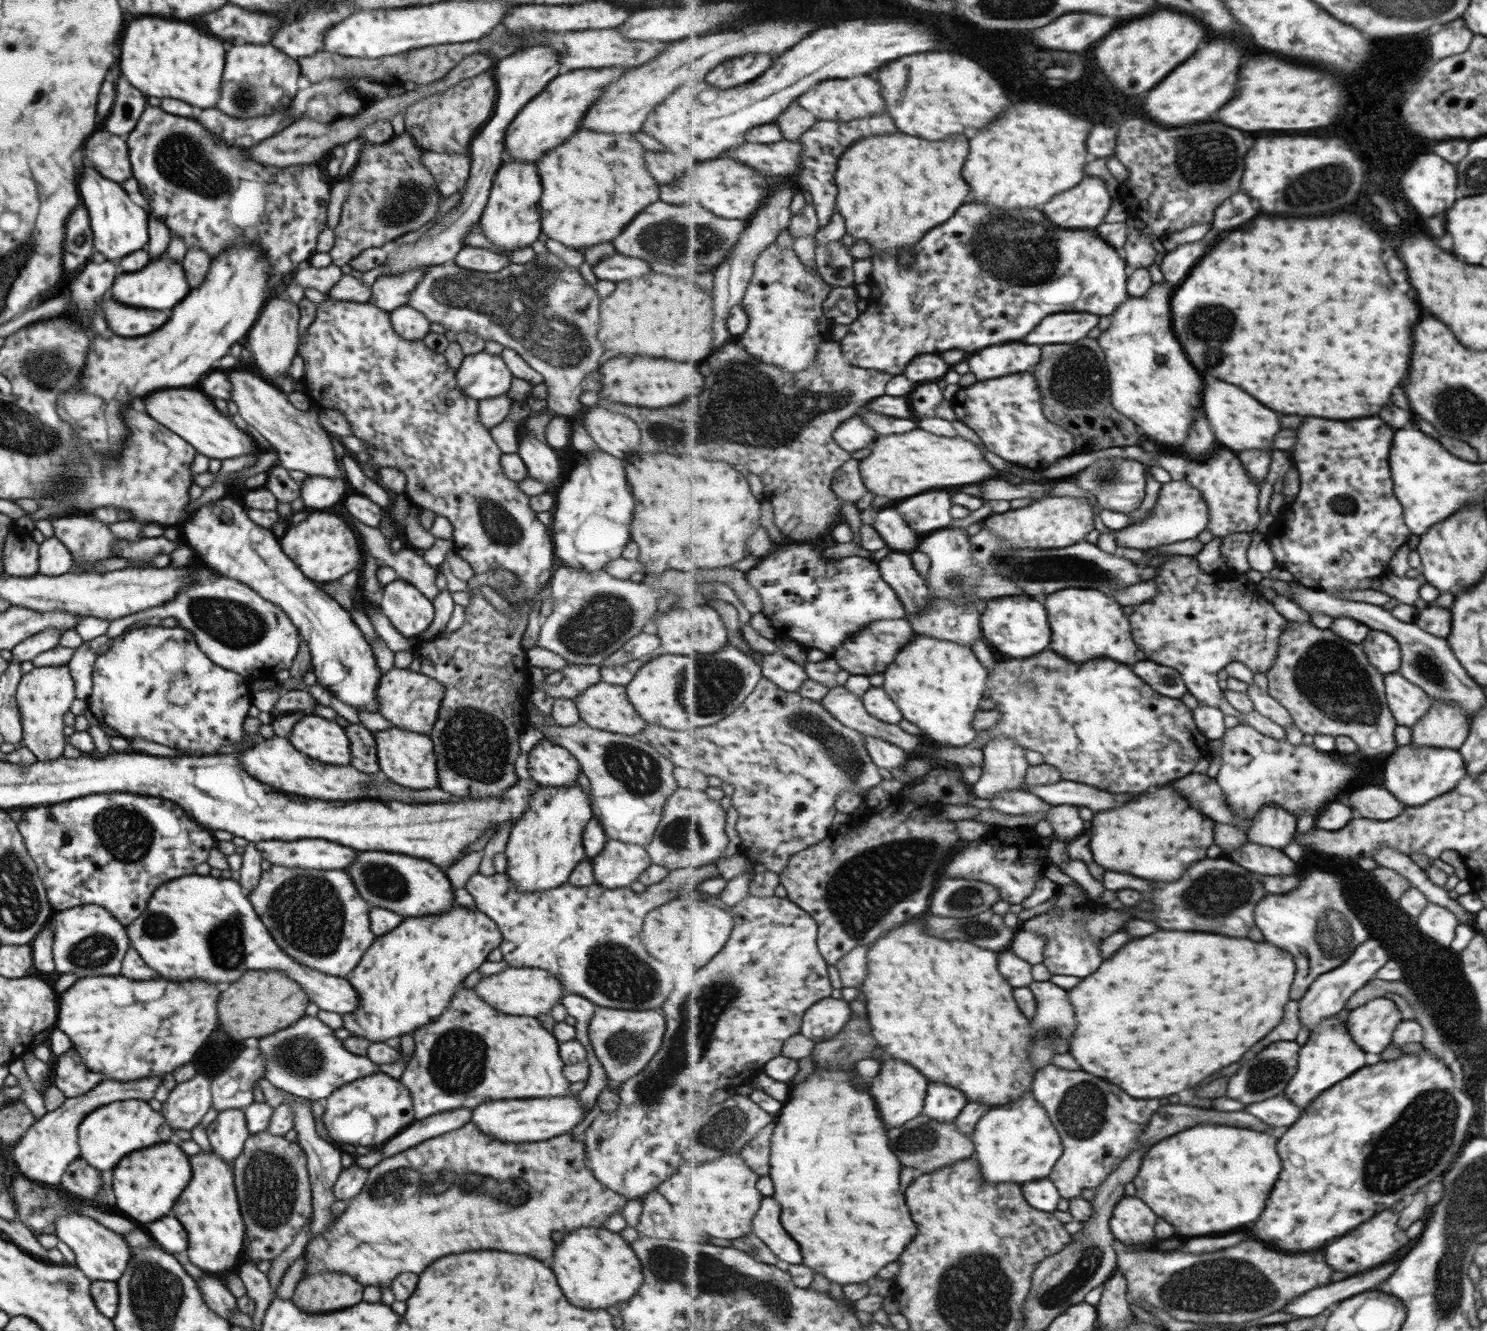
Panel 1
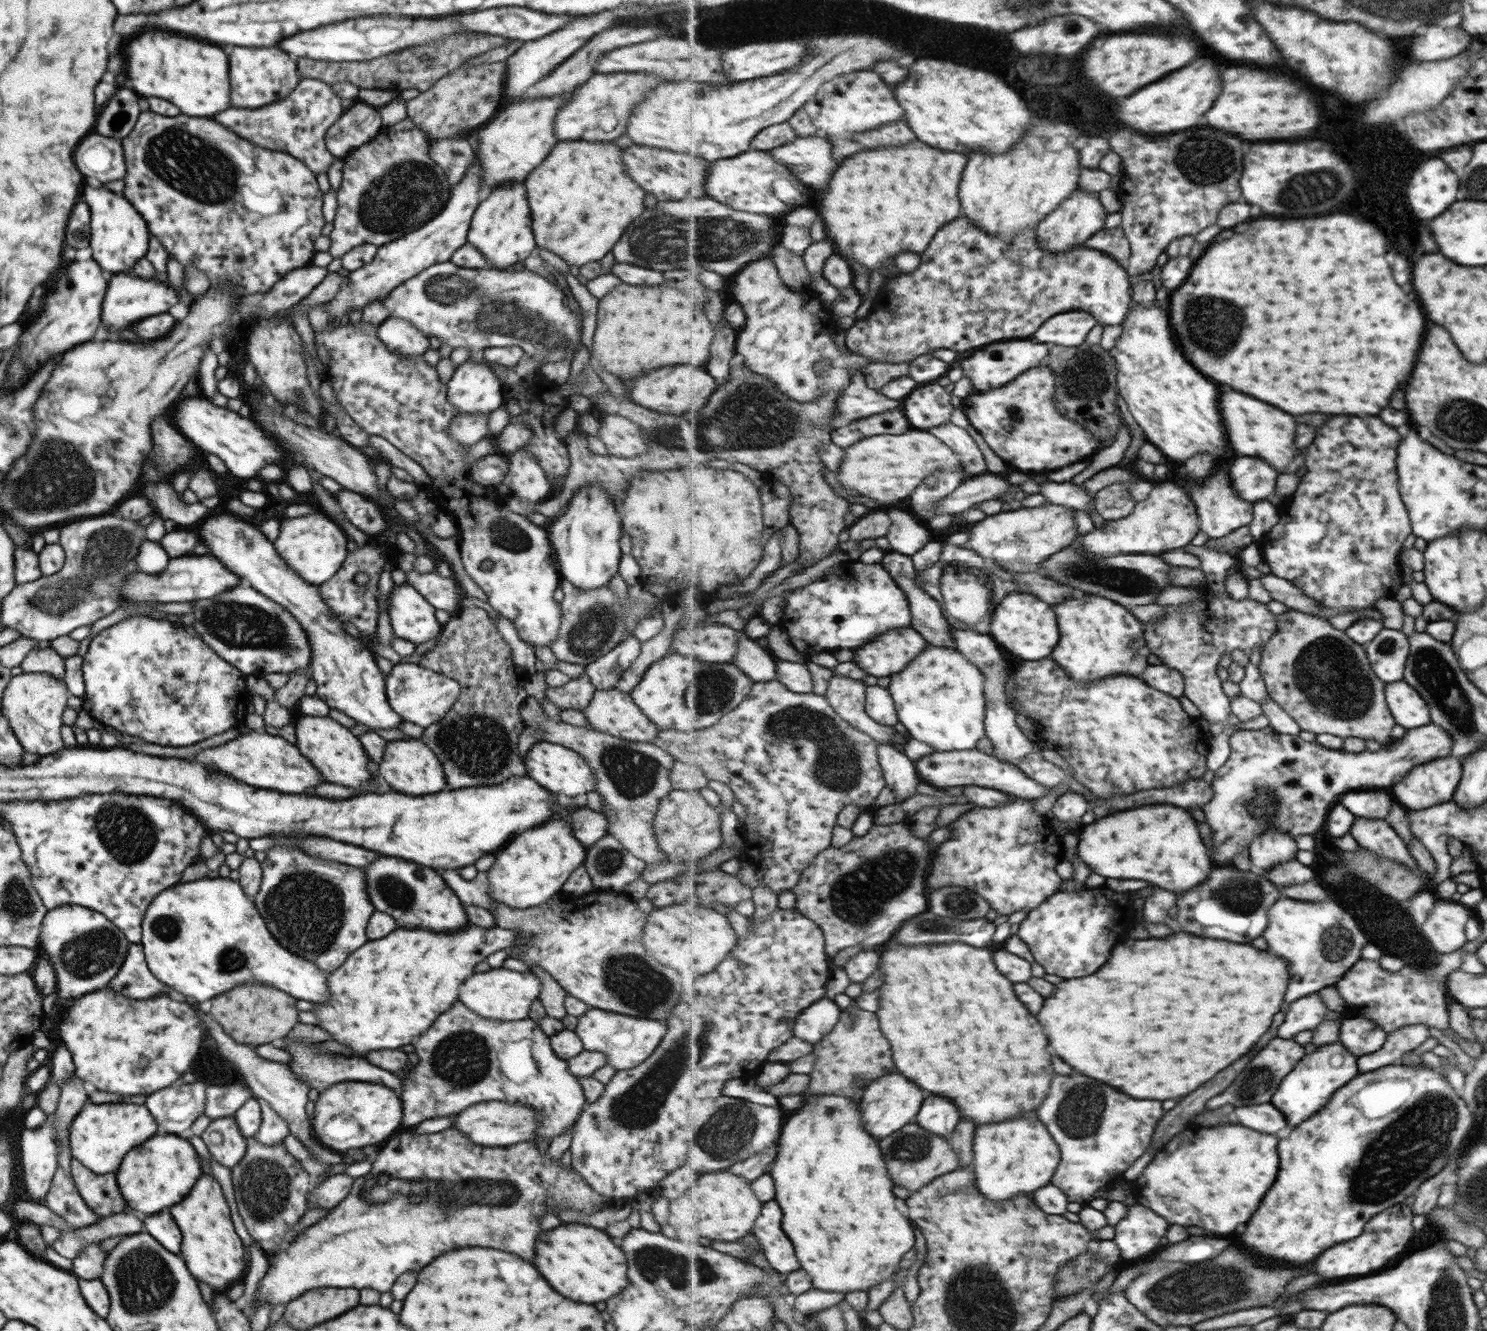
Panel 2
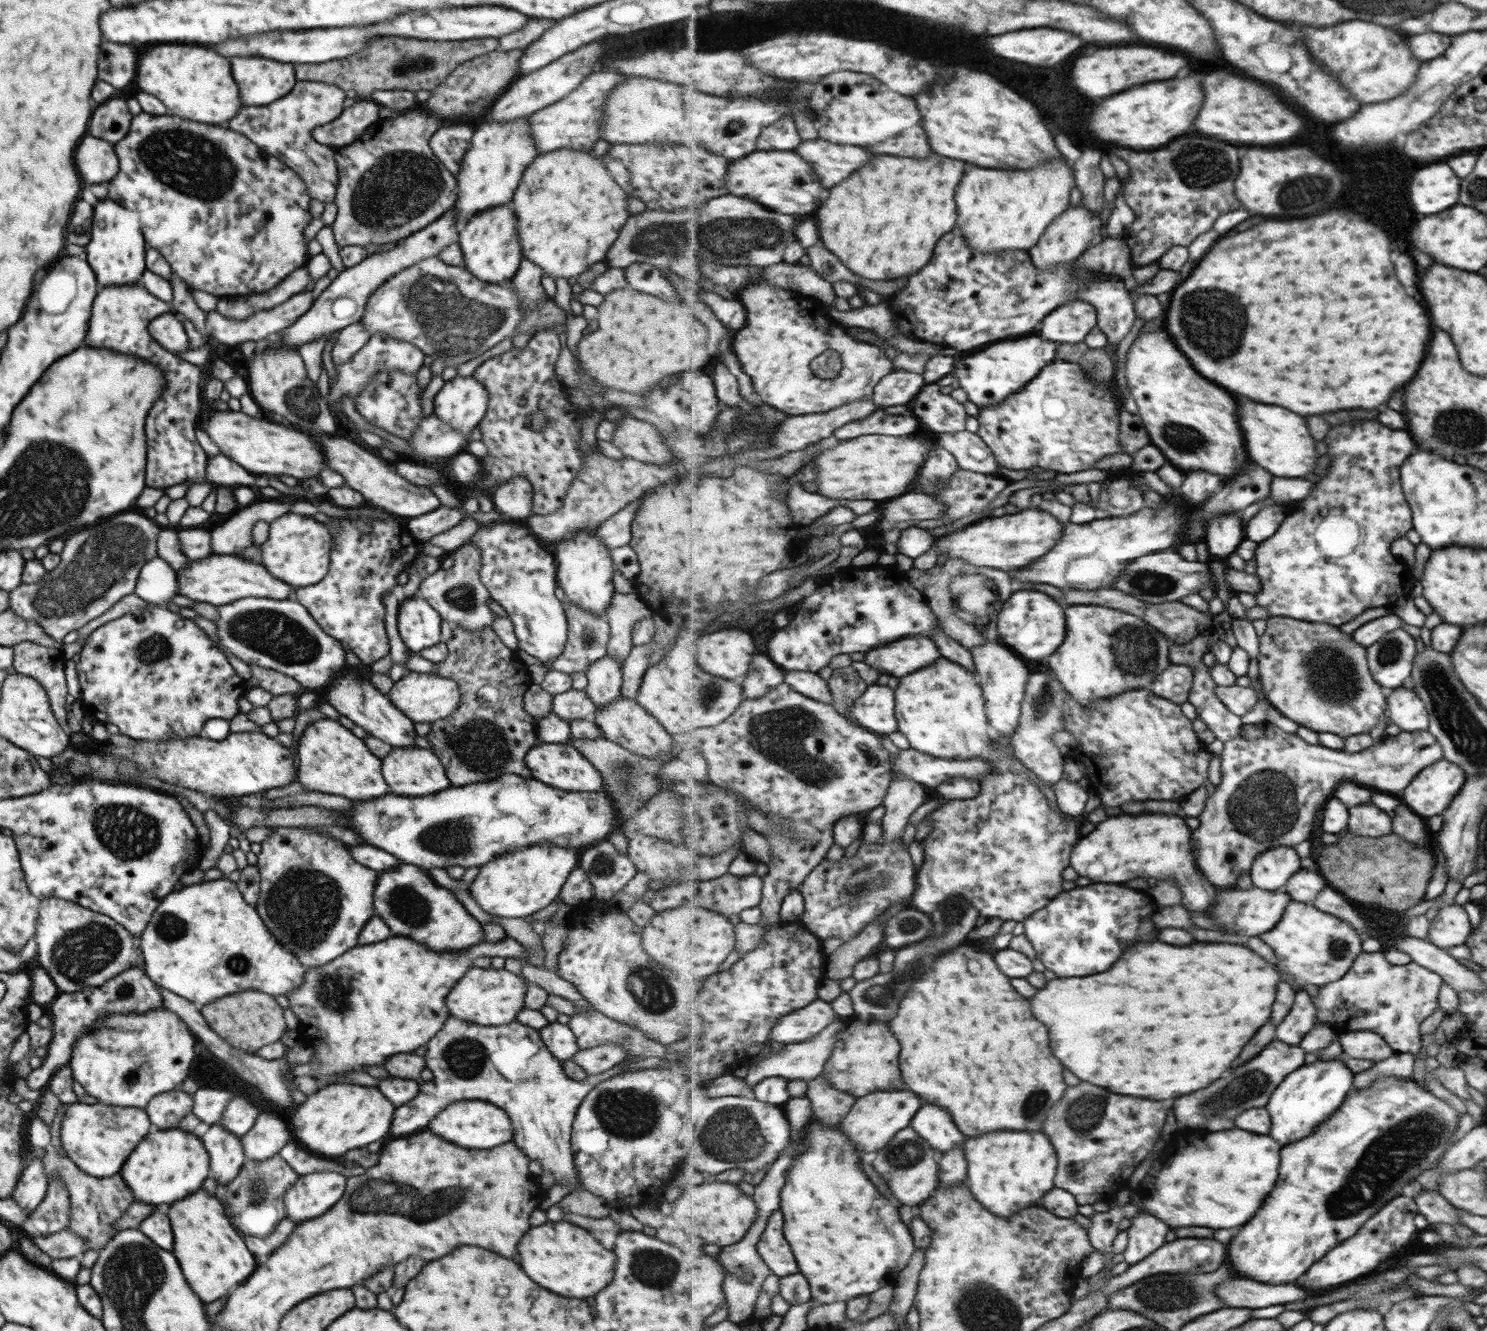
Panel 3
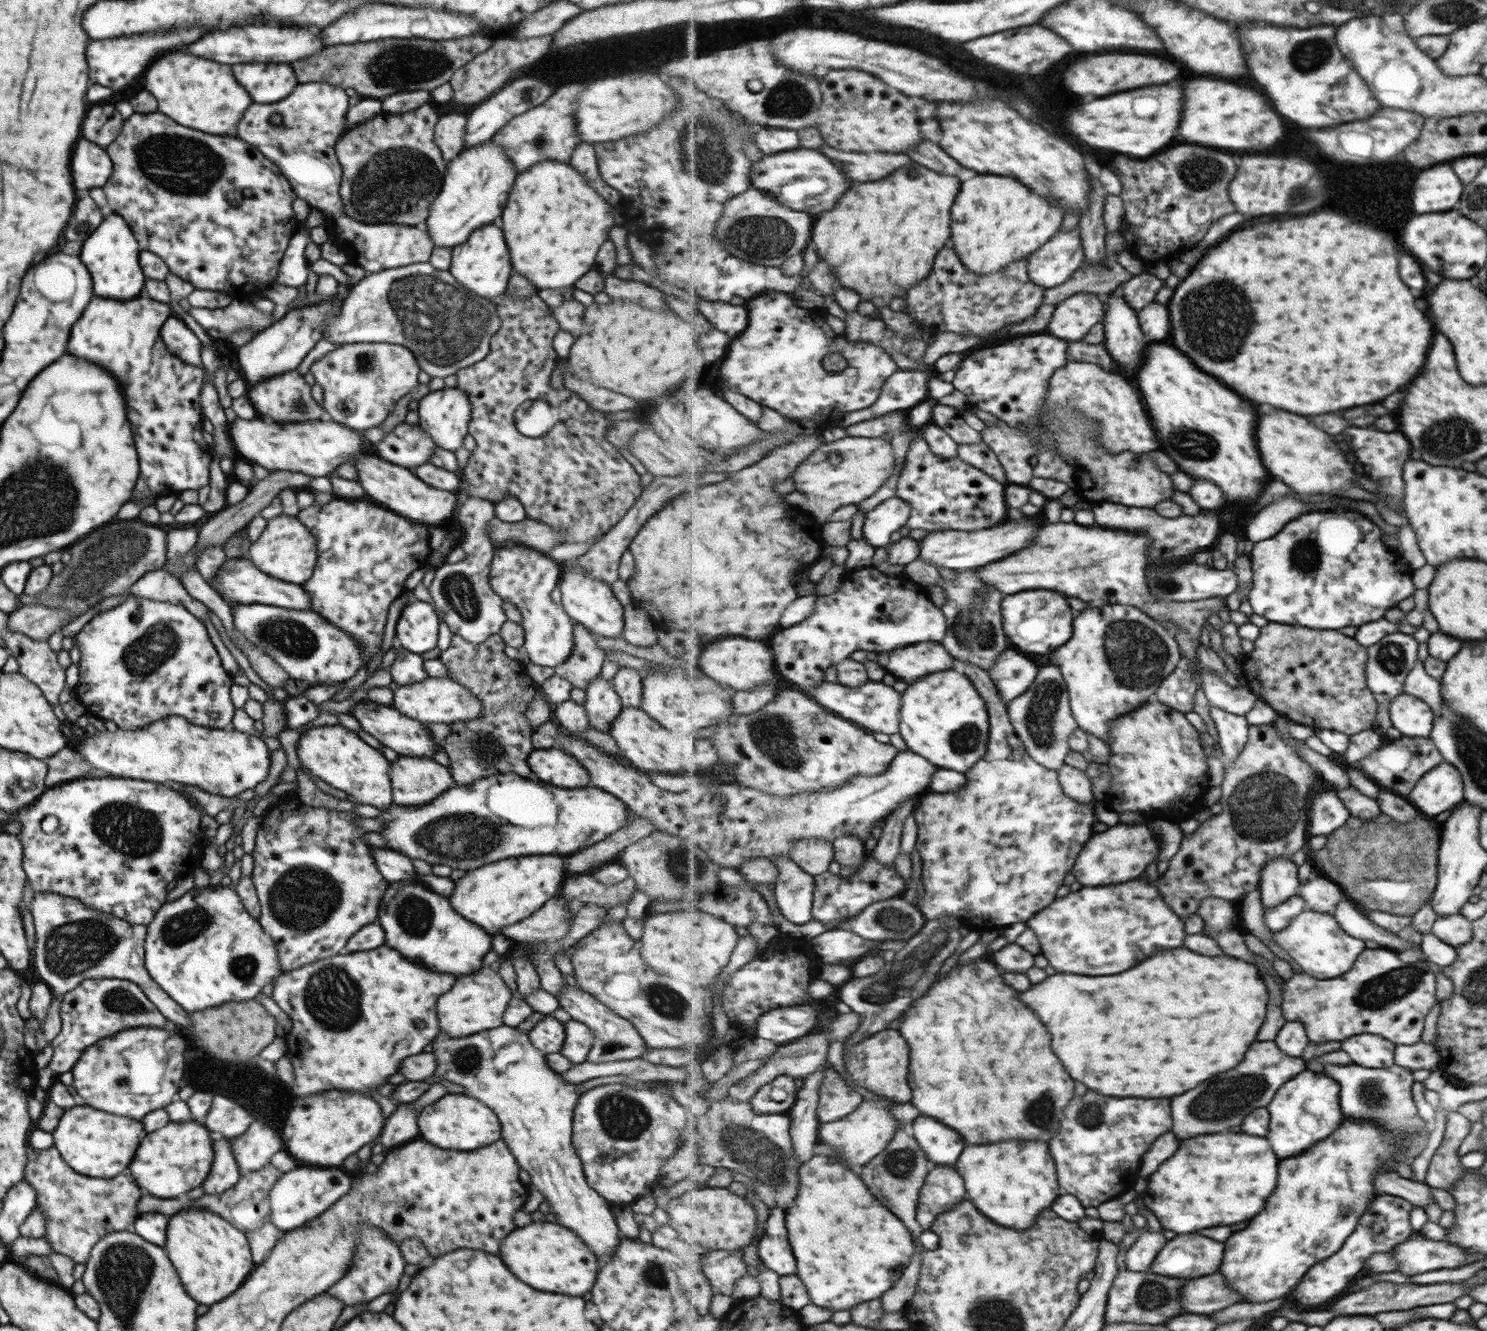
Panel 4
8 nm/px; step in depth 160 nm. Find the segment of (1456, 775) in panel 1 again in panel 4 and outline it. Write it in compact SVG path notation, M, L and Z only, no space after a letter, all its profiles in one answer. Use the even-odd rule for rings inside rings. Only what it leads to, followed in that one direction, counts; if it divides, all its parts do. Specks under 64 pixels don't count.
M1439 763L1429 772L1421 775L1415 786L1404 798L1422 814L1431 817L1453 809L1465 796L1461 788L1461 774L1457 774L1454 765Z

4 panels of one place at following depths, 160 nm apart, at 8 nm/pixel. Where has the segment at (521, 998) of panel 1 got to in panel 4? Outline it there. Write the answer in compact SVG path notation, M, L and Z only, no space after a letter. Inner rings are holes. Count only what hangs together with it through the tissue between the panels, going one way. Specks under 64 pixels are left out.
M483 965L473 974L459 976L449 992L437 1000L437 1020L439 1030L449 1036L469 1036L479 1031L486 1031L502 1025L502 1016L508 1002L512 999L509 989L497 971Z

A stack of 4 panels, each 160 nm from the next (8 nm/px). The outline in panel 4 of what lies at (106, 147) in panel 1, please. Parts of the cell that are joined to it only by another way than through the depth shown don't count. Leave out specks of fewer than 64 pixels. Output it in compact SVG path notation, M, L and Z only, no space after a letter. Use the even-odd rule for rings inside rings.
M77 140L71 154L71 178L77 190L103 187L111 175L112 162L104 147L90 140Z

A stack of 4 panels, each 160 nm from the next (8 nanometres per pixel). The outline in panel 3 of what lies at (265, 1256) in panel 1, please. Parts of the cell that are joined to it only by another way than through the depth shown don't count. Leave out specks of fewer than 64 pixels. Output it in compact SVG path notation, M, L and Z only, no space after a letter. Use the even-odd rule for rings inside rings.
M276 1153L259 1162L246 1160L233 1180L226 1184L225 1201L233 1224L246 1235L263 1238L269 1236L275 1225L286 1216L283 1193L298 1179Z

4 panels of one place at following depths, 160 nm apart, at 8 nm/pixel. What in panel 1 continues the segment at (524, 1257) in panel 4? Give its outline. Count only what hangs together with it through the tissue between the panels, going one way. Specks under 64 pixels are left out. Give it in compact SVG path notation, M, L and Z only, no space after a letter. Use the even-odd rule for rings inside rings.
M579 1228L569 1232L553 1252L551 1270L563 1296L579 1308L609 1308L629 1300L641 1286L641 1266L629 1243L619 1233L603 1228Z

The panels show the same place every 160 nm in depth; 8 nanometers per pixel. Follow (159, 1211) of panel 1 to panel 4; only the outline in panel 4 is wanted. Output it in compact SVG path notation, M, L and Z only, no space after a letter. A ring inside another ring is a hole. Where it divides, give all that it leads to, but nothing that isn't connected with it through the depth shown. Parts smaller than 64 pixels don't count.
M169 1122L167 1126L149 1132L145 1138L141 1138L139 1148L135 1150L135 1156L129 1164L129 1172L135 1184L143 1188L147 1194L155 1198L175 1198L183 1192L189 1192L191 1188L201 1186L211 1162L213 1146L204 1125L199 1126L195 1122Z

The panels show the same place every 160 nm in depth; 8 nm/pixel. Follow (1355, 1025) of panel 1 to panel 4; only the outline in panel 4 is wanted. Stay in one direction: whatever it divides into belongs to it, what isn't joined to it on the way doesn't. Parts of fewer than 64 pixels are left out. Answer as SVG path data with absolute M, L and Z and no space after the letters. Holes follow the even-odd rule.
M1361 1033L1347 1038L1341 1046L1345 1052L1351 1055L1353 1064L1363 1065L1365 1068L1387 1068L1394 1064L1394 1044L1385 1037Z

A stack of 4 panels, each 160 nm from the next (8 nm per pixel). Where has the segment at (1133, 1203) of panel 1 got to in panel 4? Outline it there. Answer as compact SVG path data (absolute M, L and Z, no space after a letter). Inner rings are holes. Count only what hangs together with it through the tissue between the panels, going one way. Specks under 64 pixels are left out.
M1147 1226L1137 1231L1138 1238L1126 1253L1126 1269L1133 1272L1150 1272L1158 1254L1168 1243L1167 1238L1161 1232L1151 1232Z

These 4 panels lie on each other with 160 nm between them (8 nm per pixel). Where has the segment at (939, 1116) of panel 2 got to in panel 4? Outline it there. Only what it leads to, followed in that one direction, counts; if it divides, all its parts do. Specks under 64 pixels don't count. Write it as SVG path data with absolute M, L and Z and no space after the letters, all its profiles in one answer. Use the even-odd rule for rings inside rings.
M918 1116L911 1132L934 1166L956 1166L965 1148L965 1140L959 1132L945 1126L931 1116Z

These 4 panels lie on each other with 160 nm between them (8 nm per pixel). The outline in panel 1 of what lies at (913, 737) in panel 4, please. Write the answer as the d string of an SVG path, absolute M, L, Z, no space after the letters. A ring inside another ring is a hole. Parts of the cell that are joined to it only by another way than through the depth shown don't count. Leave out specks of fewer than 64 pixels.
M915 636L895 658L897 666L889 666L885 672L883 688L903 708L907 720L923 730L923 736L945 747L966 746L975 740L978 730L973 726L979 702L987 690L987 668L979 662L969 646L961 646L950 640Z

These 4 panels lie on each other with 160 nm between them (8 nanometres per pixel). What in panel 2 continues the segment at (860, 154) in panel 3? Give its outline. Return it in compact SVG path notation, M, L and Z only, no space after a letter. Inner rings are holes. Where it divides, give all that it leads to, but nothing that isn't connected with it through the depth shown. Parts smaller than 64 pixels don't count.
M820 134L798 136L786 145L767 151L767 154L786 164L791 173L815 191L825 186L840 166L835 162L831 141Z

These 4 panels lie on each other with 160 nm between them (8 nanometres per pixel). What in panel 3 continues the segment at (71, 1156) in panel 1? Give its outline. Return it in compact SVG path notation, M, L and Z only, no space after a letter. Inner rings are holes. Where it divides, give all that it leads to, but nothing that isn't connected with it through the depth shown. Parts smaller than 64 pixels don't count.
M34 1148L30 1149L35 1152L35 1158L25 1163L26 1166L18 1176L18 1181L16 1182L13 1193L10 1195L11 1200L13 1200L19 1208L28 1210L28 1214L41 1203L41 1200L45 1197L46 1188L48 1185L48 1182L46 1181L46 1173L43 1172L43 1151L35 1150Z

